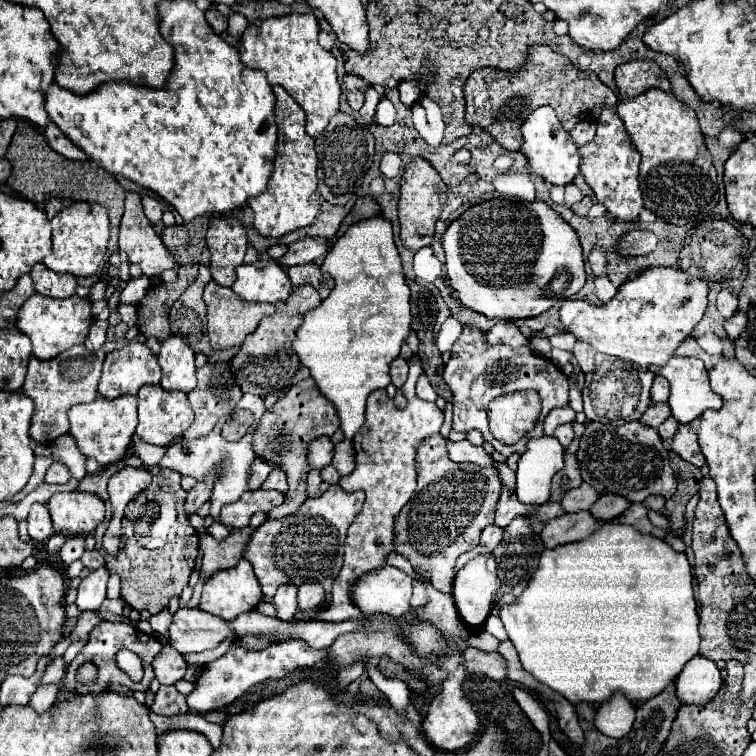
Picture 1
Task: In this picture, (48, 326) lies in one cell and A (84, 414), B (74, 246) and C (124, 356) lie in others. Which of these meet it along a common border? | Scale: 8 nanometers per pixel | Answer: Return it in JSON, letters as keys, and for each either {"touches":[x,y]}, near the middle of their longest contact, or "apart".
{"A":"apart","B":"apart","C":"apart"}

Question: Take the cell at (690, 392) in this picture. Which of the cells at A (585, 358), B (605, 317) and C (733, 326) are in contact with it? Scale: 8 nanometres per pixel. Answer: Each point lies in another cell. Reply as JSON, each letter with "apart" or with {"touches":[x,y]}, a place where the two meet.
{"A":"apart","B":{"touches":[660,365]},"C":"apart"}

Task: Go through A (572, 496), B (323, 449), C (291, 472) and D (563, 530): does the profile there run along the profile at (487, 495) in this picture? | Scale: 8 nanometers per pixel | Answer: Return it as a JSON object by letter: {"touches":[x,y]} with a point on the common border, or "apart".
{"A":"apart","B":"apart","C":"apart","D":"apart"}

